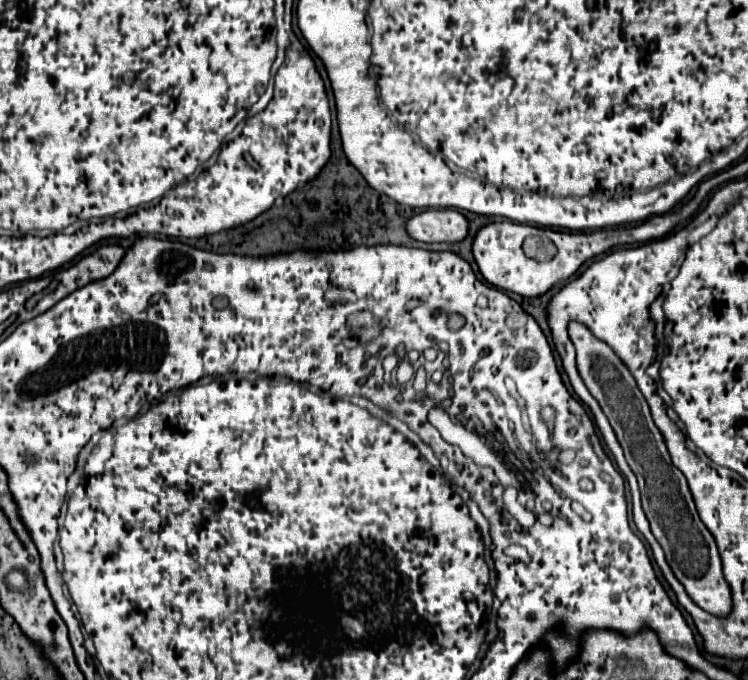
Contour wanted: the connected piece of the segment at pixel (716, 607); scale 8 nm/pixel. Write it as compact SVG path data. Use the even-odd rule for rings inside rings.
M571 322L569 338L573 340L577 350L579 374L589 392L599 402L605 416L609 418L617 440L625 450L627 462L639 480L643 510L651 524L653 536L657 538L667 556L667 564L671 566L671 570L675 572L675 576L685 586L687 594L695 600L697 606L711 614L725 616L727 610L731 610L731 590L721 572L717 544L697 514L685 476L671 462L665 440L651 418L647 400L637 388L635 378L627 370L627 366L615 356L615 352L605 342L597 340L583 324Z

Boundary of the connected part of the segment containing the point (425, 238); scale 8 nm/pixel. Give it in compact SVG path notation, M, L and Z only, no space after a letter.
M425 210L407 222L407 232L421 242L461 242L469 234L469 220L459 210Z

